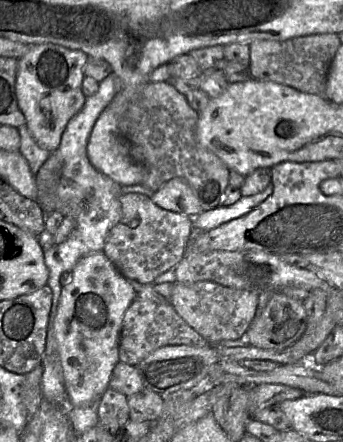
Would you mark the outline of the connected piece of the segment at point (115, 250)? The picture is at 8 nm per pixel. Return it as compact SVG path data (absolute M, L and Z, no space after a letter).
M122 194L120 202L122 216L108 231L103 253L127 280L153 284L158 276L174 269L181 261L194 228L192 219L157 206L143 194Z

